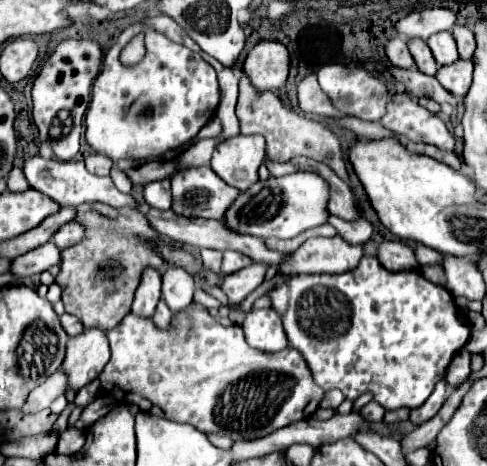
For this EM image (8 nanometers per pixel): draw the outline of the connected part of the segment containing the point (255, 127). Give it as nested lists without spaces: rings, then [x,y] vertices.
[[[244,75],[240,79],[240,97],[238,97],[238,105],[236,105],[236,115],[240,119],[240,133],[242,135],[262,135],[266,139],[266,157],[270,161],[286,163],[286,161],[300,157],[300,155],[310,157],[310,159],[320,161],[320,163],[328,165],[330,169],[334,169],[334,173],[344,183],[350,185],[340,139],[320,121],[300,117],[294,111],[286,109],[274,93],[256,95],[256,91],[252,91],[252,85],[248,83],[248,79],[244,79]]]

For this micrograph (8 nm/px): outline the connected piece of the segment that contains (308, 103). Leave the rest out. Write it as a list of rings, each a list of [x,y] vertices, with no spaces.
[[[306,75],[298,83],[298,103],[300,103],[300,109],[310,115],[324,115],[324,117],[340,115],[340,111],[332,107],[328,95],[324,95],[324,91],[320,89],[316,75]]]

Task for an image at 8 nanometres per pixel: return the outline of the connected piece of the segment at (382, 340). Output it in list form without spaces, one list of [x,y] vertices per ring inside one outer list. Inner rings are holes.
[[[364,255],[356,271],[294,275],[290,287],[282,283],[268,295],[272,307],[280,311],[290,345],[304,355],[316,383],[324,391],[340,389],[352,401],[370,391],[374,401],[388,411],[420,407],[434,391],[434,385],[446,377],[456,351],[470,339],[470,327],[462,321],[454,297],[444,287],[434,285],[420,271],[388,271],[372,255]]]

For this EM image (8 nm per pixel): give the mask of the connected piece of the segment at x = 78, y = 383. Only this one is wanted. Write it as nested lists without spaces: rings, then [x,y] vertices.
[[[100,327],[84,329],[66,345],[66,359],[62,363],[68,371],[68,389],[80,389],[100,375],[110,361],[110,343],[106,331]]]

